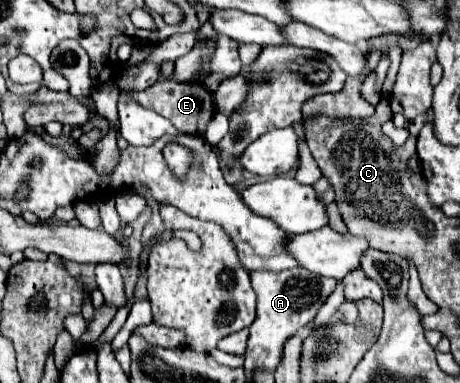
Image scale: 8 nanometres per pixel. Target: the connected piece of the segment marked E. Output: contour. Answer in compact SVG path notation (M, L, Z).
M157 81L153 87L139 91L139 93L129 93L129 97L137 99L145 109L151 109L159 113L161 117L169 119L177 129L189 133L189 135L203 135L213 113L213 95L199 83L179 83L179 81Z

